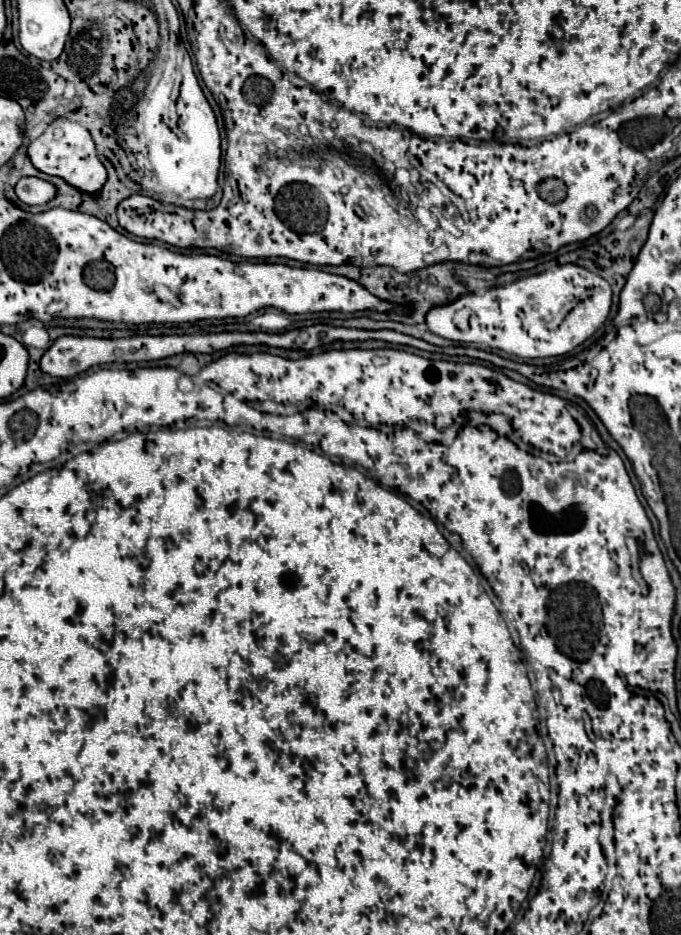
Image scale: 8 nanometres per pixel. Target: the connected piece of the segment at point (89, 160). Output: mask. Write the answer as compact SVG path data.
M71 120L51 122L47 126L47 130L29 144L29 158L45 174L61 176L71 186L75 186L83 192L95 194L107 179L107 171L95 154L95 144L87 132L87 128L83 128L81 124L71 122Z

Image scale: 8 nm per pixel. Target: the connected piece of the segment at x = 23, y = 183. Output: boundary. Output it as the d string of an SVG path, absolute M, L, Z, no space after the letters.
M27 176L27 178L21 178L17 182L15 194L23 204L41 206L41 204L47 204L49 200L53 200L57 196L57 188L47 180L41 180L41 178L35 178L35 176Z

